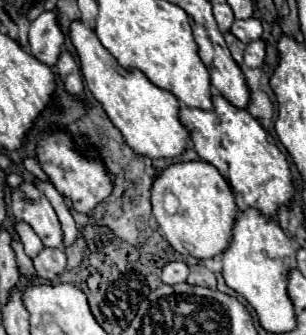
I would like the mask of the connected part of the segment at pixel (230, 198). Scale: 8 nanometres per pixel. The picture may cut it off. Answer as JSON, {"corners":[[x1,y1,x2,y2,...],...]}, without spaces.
{"corners":[[203,160,175,162,163,168,151,186,153,216,167,242,183,256,213,258,227,248,237,216,235,196,215,166]]}

